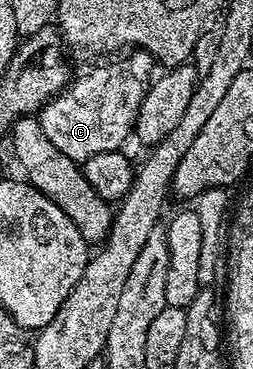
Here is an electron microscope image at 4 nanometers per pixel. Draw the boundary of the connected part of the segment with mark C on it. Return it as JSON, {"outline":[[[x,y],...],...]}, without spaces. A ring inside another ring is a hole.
{"outline":[[[133,50],[129,59],[116,57],[105,67],[96,67],[77,83],[69,82],[60,94],[48,100],[38,112],[42,133],[50,137],[50,145],[62,149],[66,157],[83,161],[94,153],[121,150],[128,135],[133,134],[138,109],[144,100],[144,92],[150,86],[154,60],[146,51]]]}

